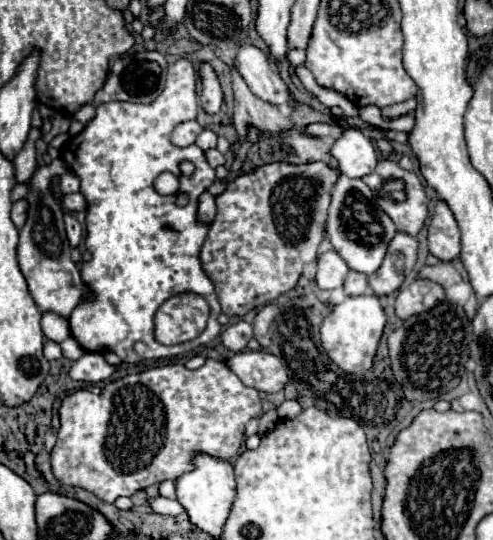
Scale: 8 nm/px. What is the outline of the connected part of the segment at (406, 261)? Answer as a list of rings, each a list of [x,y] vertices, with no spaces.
[[[398,231],[388,245],[384,263],[376,273],[368,277],[372,291],[376,295],[394,293],[406,279],[408,271],[412,271],[416,263],[416,251],[418,251],[418,241],[412,235]]]

